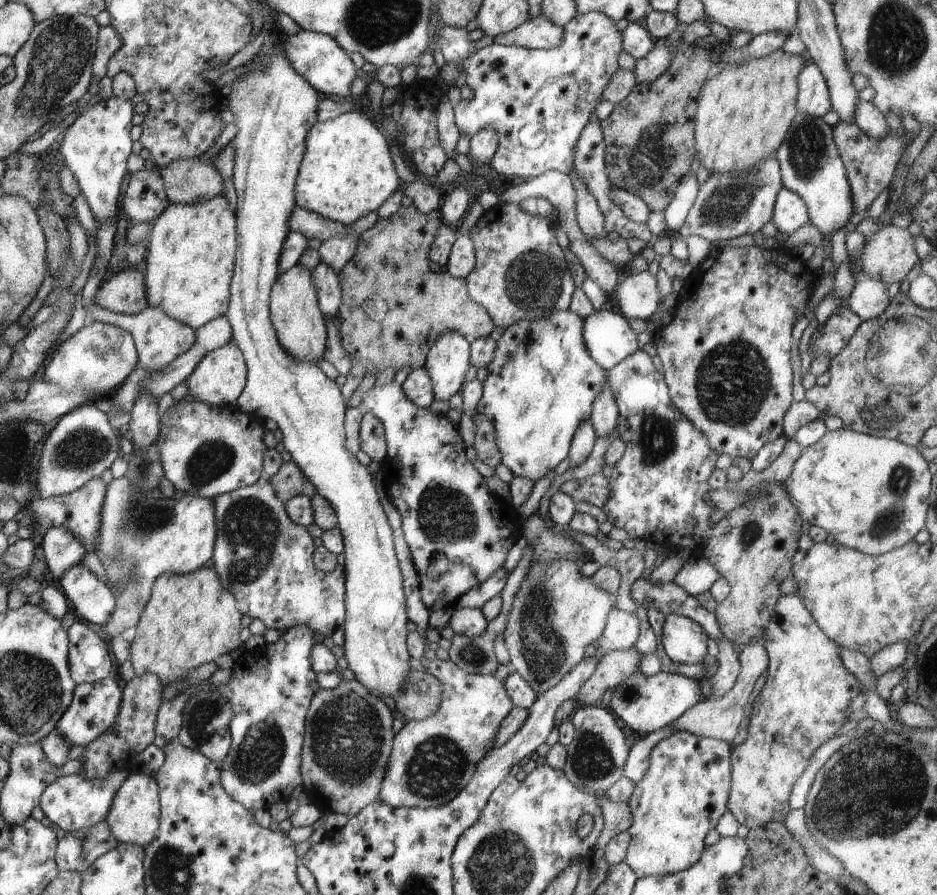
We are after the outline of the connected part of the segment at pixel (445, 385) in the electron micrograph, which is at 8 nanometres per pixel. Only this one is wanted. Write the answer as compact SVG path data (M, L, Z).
M448 331L440 336L435 346L431 348L424 366L432 381L434 400L448 402L452 396L460 392L465 383L464 376L470 370L470 345L459 332Z

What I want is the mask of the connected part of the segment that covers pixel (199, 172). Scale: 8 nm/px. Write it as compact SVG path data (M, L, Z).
M176 159L160 172L169 204L199 205L224 194L224 178L210 160Z

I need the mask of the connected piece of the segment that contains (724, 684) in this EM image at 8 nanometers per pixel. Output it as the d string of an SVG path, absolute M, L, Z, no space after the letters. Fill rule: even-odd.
M718 639L716 643L718 645L716 661L719 667L711 680L712 699L726 694L736 684L741 671L739 654L734 650L733 644L728 639Z

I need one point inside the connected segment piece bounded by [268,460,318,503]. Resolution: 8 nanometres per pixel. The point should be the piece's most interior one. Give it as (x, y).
(289, 481)

